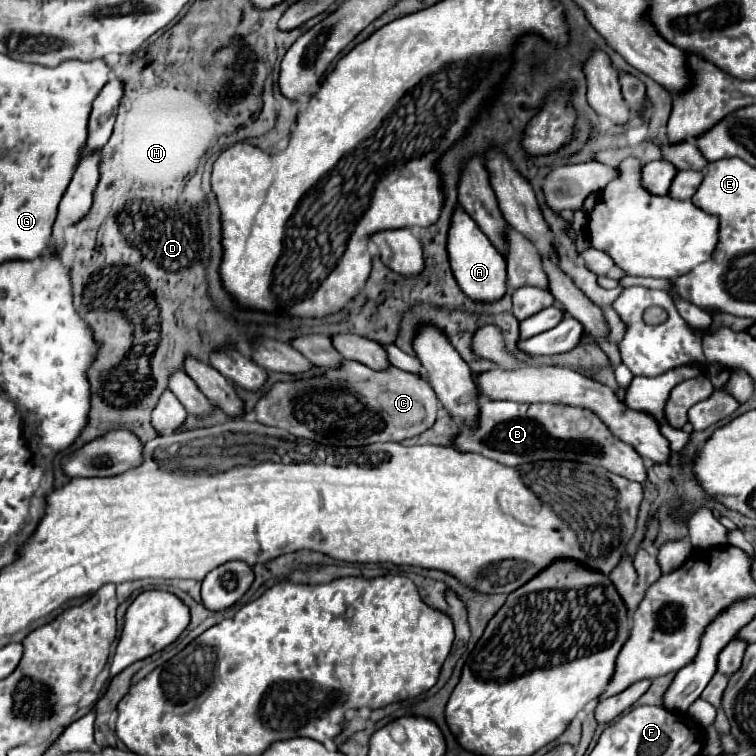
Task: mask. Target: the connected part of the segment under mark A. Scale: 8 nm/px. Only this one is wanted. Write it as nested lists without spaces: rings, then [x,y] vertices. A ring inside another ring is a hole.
[[[462,208],[454,212],[454,222],[450,226],[450,238],[448,238],[448,256],[454,278],[470,300],[496,302],[506,294],[506,284],[508,284],[506,260],[498,254],[498,250],[492,246],[486,234]]]

